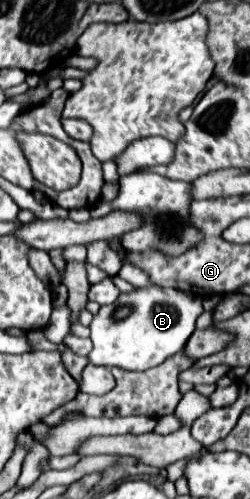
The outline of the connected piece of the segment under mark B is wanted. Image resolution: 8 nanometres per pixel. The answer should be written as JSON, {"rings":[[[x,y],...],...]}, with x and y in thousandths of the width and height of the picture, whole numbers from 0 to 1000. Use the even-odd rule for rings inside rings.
{"rings":[[[544,577],[488,585],[440,613],[408,613],[360,649],[360,677],[376,701],[352,721],[400,733],[472,733],[496,741],[600,741],[640,733],[664,717],[736,701],[776,645],[808,629],[808,609],[760,585],[704,577]]]}

